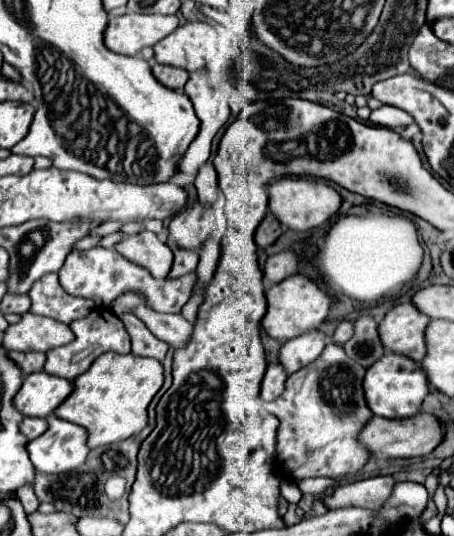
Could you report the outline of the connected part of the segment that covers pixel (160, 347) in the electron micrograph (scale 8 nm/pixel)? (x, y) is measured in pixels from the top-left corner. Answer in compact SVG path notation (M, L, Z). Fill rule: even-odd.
M123 313L121 321L123 321L123 325L127 325L127 329L131 333L135 355L143 355L143 357L147 355L157 361L163 361L169 348L165 342L159 341L155 335L151 335L151 331L131 313Z

